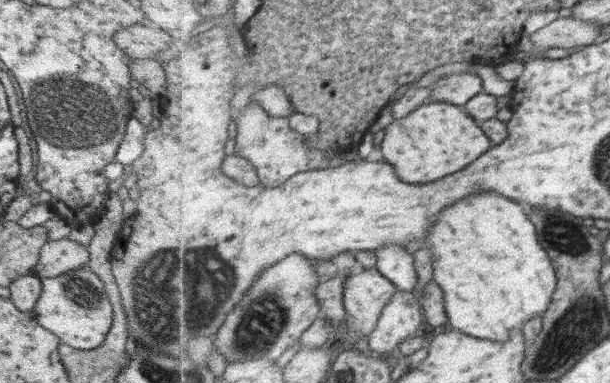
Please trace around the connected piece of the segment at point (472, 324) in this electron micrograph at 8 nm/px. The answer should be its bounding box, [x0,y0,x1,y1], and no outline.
[425,190,558,343]

